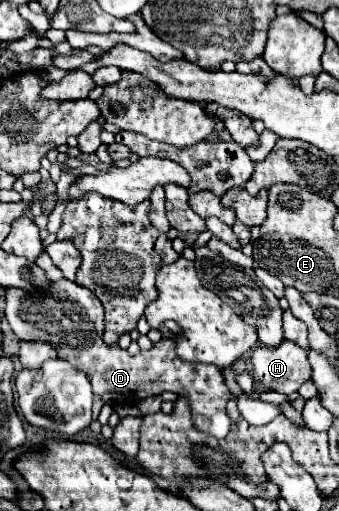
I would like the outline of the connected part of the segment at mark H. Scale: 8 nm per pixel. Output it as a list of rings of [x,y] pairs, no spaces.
[[[284,340],[282,346],[276,348],[256,346],[250,354],[252,378],[266,390],[292,394],[310,380],[310,364],[306,362],[306,356],[308,352],[290,340]]]

